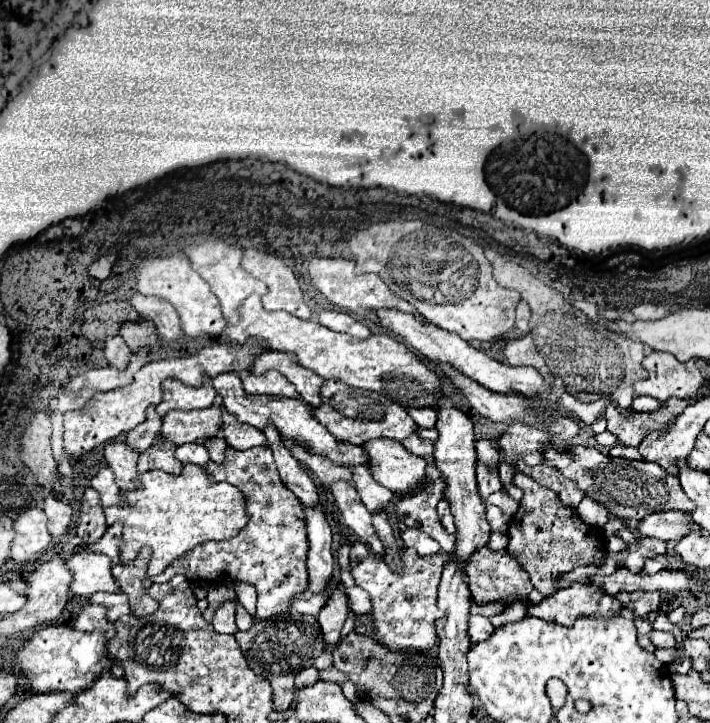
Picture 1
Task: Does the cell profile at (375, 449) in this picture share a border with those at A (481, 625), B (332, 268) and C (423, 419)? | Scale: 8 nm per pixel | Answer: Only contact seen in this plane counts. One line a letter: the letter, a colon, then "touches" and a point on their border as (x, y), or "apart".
A: apart
B: apart
C: apart

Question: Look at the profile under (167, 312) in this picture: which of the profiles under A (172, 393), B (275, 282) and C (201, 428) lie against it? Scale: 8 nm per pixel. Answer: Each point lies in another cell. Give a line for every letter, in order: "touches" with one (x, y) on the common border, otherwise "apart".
A: apart
B: apart
C: apart

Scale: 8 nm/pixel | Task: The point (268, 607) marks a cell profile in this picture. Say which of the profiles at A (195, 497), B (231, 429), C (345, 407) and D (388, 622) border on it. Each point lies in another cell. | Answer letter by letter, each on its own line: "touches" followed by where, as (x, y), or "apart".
A: touches (223, 539)
B: touches (248, 448)
C: apart
D: apart

